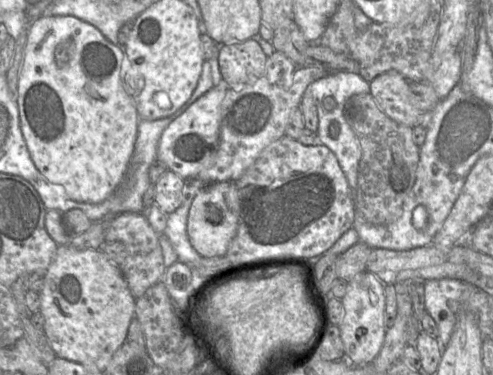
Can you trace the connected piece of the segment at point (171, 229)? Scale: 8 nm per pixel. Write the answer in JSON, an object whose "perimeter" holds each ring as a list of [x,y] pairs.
{"perimeter":[[[186,180],[182,202],[174,212],[168,214],[167,225],[162,233],[171,242],[178,261],[188,264],[190,267],[196,267],[201,258],[200,254],[192,247],[187,234],[188,213],[195,198],[193,194],[194,187],[191,185],[191,180]]]}

